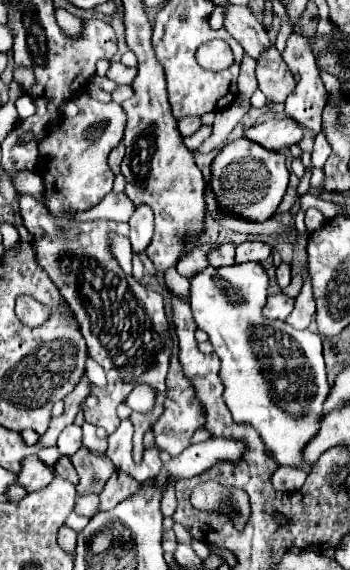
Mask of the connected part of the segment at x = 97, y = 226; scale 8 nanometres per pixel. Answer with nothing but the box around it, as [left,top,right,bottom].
[18,194,172,464]

